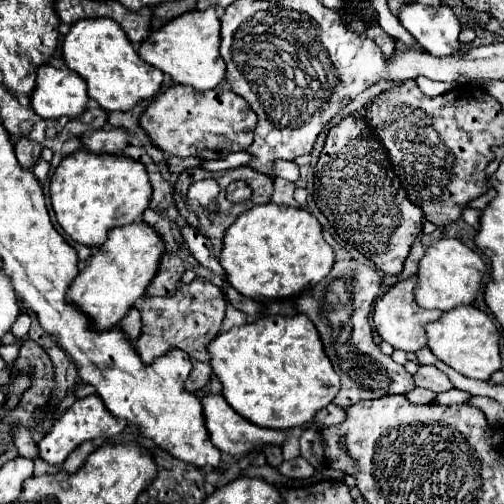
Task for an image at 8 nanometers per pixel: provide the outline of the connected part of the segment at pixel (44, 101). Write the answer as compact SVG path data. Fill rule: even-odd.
M43 65L37 69L37 87L29 97L29 107L41 119L59 119L61 115L75 119L85 111L85 81L69 69Z

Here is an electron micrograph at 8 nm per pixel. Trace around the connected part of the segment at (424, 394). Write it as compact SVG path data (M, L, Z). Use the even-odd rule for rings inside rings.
M415 387L413 391L409 391L409 393L405 393L405 397L411 401L411 403L431 403L433 401L433 397L435 397L435 393L433 391L425 391L425 389L419 389L419 387Z

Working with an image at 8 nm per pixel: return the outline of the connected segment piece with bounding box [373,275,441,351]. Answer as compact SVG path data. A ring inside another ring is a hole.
M409 277L409 279L399 279L383 297L379 297L375 301L373 307L373 323L375 329L379 333L379 337L383 341L387 341L393 349L401 349L401 351L417 351L421 347L425 347L425 325L439 319L441 311L425 311L421 309L415 299L413 299L413 289L417 285L417 277Z

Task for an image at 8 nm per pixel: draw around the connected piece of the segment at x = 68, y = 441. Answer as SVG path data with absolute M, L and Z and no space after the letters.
M89 395L89 397L83 397L83 399L75 399L75 403L53 423L51 431L37 443L39 457L45 463L49 463L49 465L61 465L65 461L65 457L75 447L79 447L83 441L97 439L97 437L115 437L115 435L123 433L125 425L127 425L125 421L113 417L107 411L107 407L103 405L103 401L101 401L99 395Z

